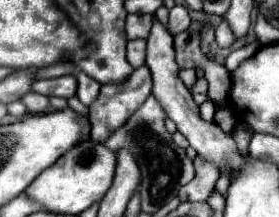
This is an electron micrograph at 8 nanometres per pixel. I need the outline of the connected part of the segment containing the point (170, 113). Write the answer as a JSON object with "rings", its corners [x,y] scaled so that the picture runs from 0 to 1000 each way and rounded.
{"rings":[[[556,88],[548,106],[548,134],[541,134],[541,161],[527,171],[527,281],[520,300],[541,318],[541,346],[548,346],[548,447],[570,465],[570,484],[599,512],[599,539],[620,548],[634,567],[634,594],[677,641],[685,677],[756,733],[778,770],[799,770],[799,760],[821,760],[821,806],[835,816],[842,788],[857,779],[857,760],[871,751],[871,724],[857,714],[849,677],[842,677],[842,650],[828,622],[806,622],[778,576],[763,567],[742,567],[713,539],[713,493],[699,484],[685,429],[670,419],[670,401],[656,392],[649,355],[642,355],[642,309],[627,290],[627,226],[620,226],[620,161]]]}

